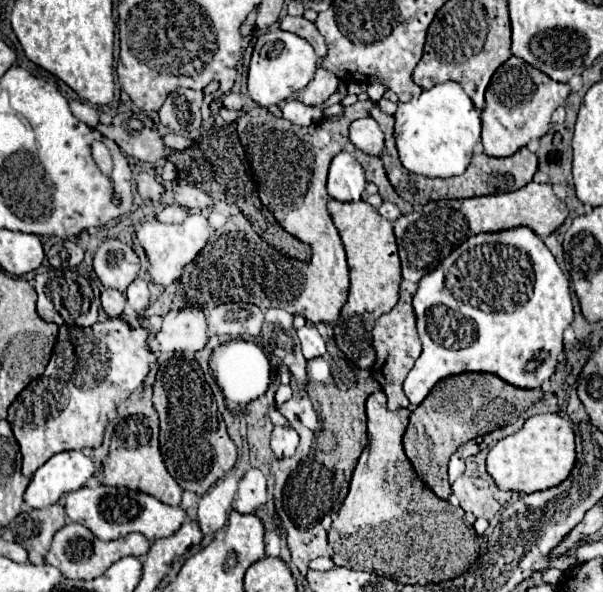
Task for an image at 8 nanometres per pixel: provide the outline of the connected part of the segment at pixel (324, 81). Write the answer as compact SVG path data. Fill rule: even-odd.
M318 68L312 82L302 90L300 102L306 106L320 106L336 92L336 88L338 88L338 78L332 72Z

